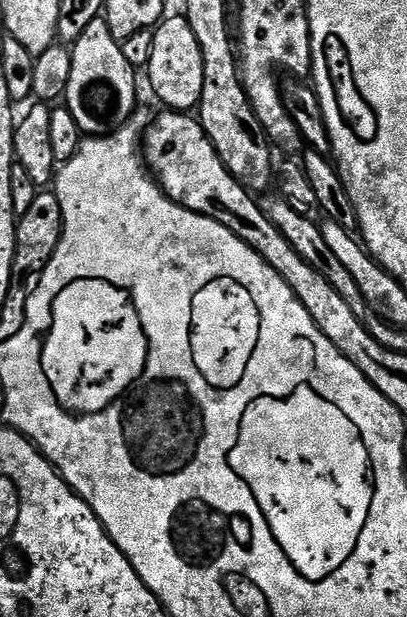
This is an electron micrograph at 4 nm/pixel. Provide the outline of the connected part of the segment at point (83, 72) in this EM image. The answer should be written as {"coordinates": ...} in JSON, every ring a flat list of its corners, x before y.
{"coordinates":[[102,16,84,28,70,51,72,71,64,99,65,109,72,112,83,135,98,137,114,133,137,109,136,68,125,59,121,45,108,30]]}

